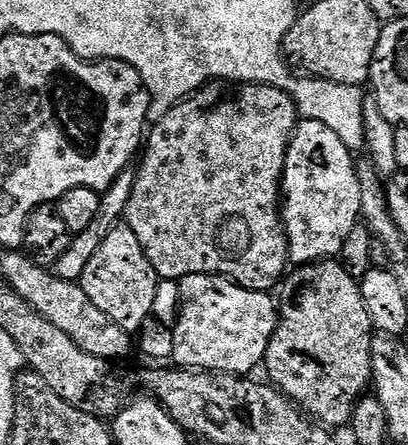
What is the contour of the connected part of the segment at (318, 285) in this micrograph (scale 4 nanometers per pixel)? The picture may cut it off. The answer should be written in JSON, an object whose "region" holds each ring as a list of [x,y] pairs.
{"region":[[[338,260],[311,262],[308,266],[292,269],[282,283],[283,302],[278,303],[279,322],[269,340],[263,366],[270,385],[286,394],[296,406],[302,408],[316,423],[327,428],[346,427],[355,412],[355,405],[368,393],[371,378],[371,339],[373,327],[369,308],[361,296],[359,282],[349,276]]]}

